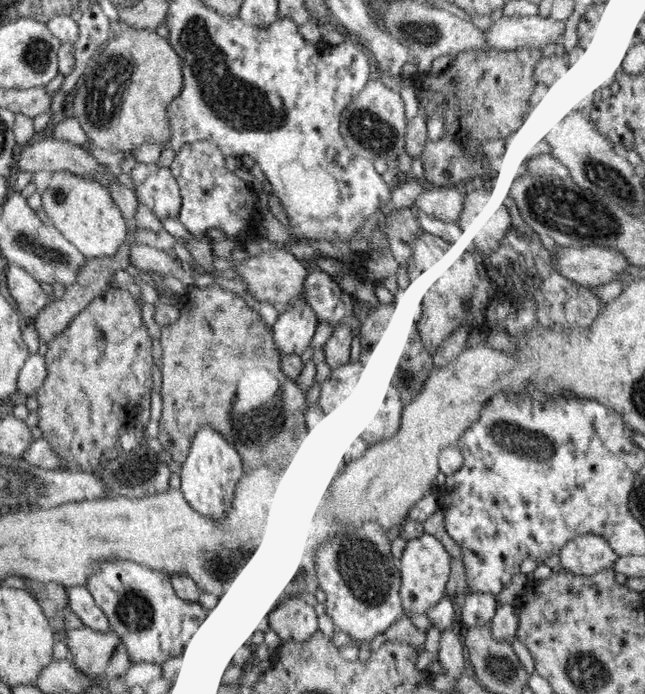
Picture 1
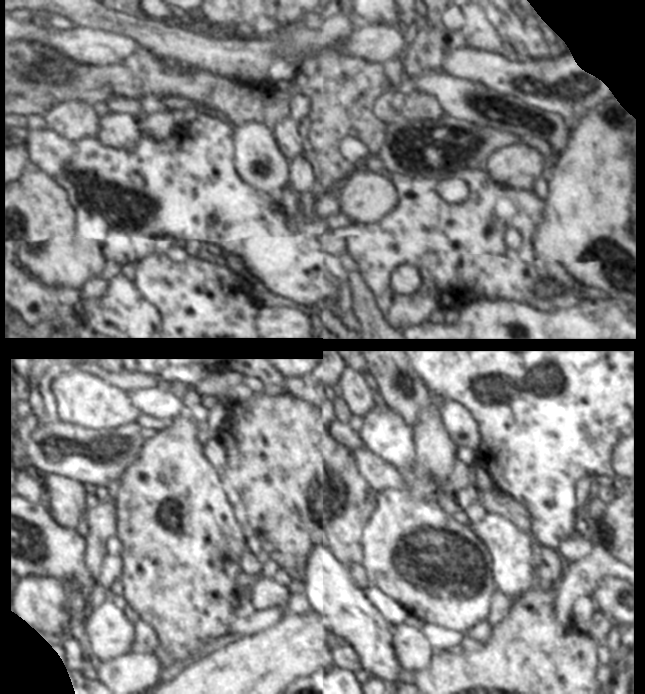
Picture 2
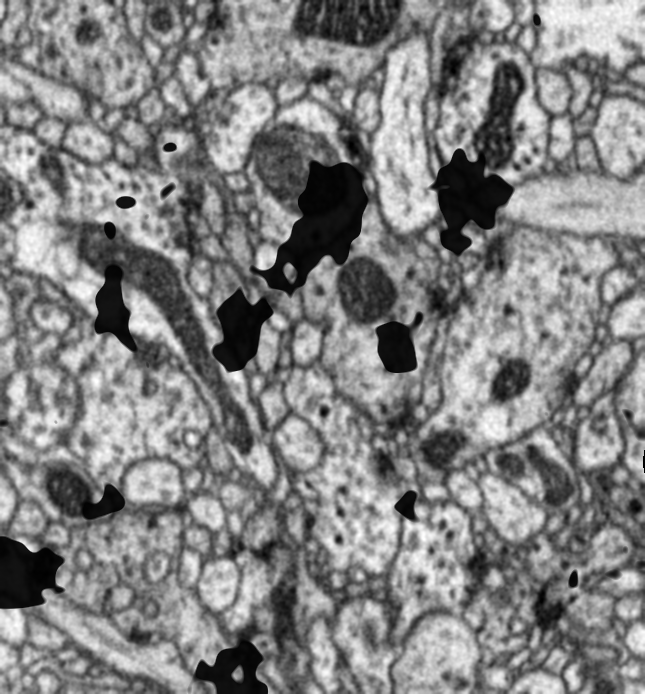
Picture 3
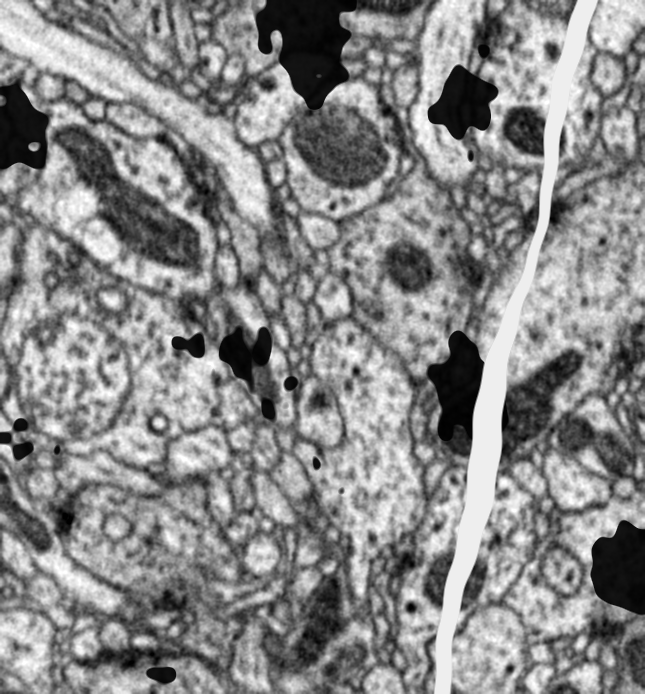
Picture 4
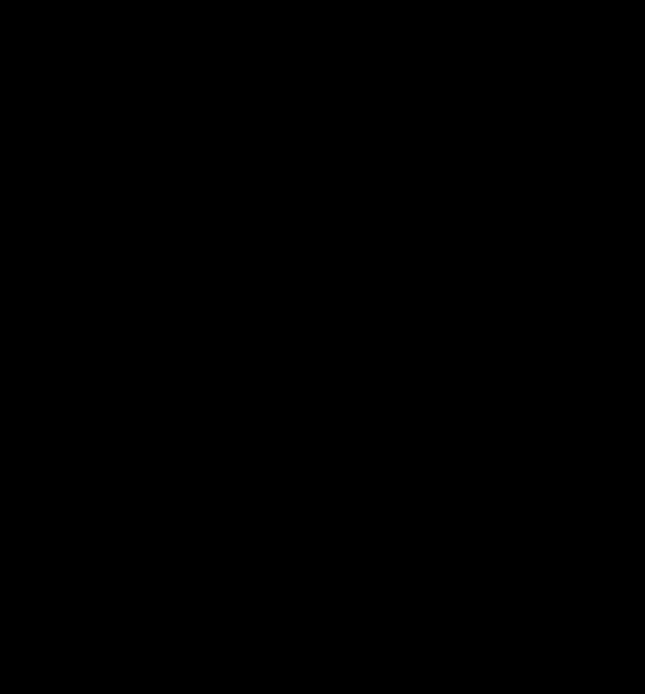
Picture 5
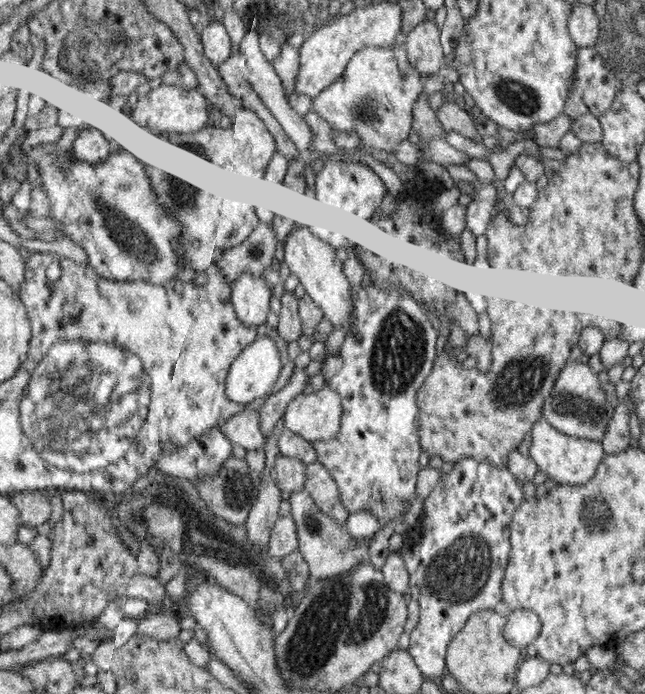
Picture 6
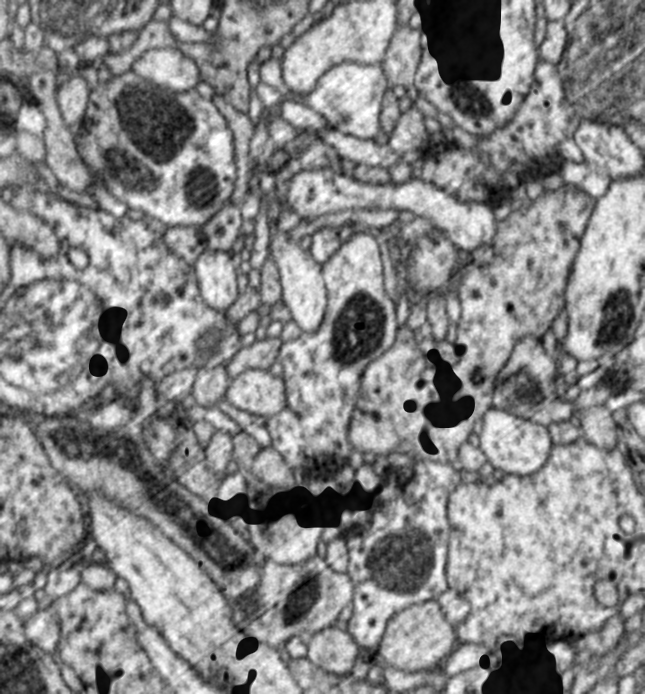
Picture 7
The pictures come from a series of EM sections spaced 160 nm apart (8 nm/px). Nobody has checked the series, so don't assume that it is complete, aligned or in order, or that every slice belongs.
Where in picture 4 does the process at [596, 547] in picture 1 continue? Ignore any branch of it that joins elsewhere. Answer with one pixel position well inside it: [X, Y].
[136, 122]

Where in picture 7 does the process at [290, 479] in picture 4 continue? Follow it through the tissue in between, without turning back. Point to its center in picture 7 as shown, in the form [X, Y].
[268, 466]

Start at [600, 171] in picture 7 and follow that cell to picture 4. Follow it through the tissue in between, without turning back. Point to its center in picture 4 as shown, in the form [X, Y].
[619, 127]

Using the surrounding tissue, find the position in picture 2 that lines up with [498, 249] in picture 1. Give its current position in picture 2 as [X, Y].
[401, 211]

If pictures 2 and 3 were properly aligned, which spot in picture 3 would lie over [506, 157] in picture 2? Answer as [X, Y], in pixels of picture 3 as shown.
[4, 438]

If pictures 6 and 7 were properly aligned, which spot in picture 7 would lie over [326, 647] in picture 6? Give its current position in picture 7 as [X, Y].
[261, 619]

